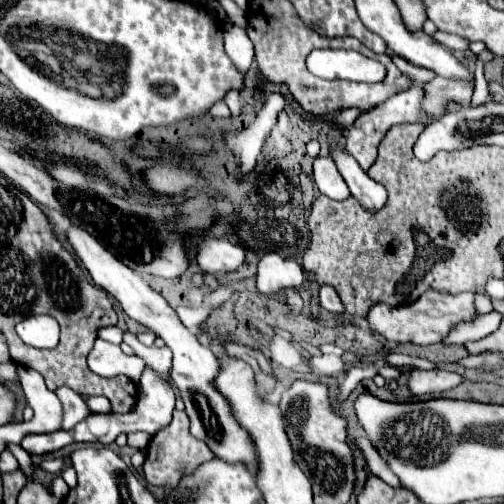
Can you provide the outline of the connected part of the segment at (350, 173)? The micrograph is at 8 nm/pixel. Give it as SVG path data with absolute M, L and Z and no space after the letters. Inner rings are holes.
M330 146L330 156L334 158L338 172L342 174L344 182L348 184L352 196L364 206L364 210L376 212L386 204L386 188L372 178L366 176L366 172L358 166L358 162L346 152L346 148Z

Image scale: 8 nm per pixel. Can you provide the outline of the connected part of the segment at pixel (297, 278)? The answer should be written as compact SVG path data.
M268 252L260 258L256 270L256 288L262 294L272 296L288 286L302 288L304 284L306 284L306 274L298 260L282 258L276 252Z

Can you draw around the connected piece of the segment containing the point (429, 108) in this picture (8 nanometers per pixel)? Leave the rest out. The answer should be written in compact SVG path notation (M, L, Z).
M432 78L424 84L424 100L422 100L422 112L430 118L440 116L448 110L448 104L458 104L462 108L470 106L472 88L468 84L456 84L456 80L444 80L444 78Z

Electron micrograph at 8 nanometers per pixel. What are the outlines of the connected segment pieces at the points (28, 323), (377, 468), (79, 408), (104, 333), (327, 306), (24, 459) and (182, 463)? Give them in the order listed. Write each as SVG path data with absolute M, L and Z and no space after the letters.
M49 315L25 316L16 326L18 336L28 346L38 349L53 349L60 340L60 327L56 319Z
M358 438L356 444L362 448L364 456L366 456L366 462L368 462L368 468L374 476L378 476L380 480L384 480L386 484L390 484L392 488L404 488L402 482L396 478L396 474L388 468L388 464L384 464L384 458L378 454L376 446L368 440L368 438Z
M58 388L56 396L60 398L60 402L64 406L64 424L62 424L64 430L72 430L78 422L82 422L90 414L84 398L80 394L72 392L70 388Z
M112 326L112 328L102 328L98 332L98 338L104 338L108 342L114 342L114 344L122 344L122 330Z
M324 284L324 286L320 288L318 302L320 302L320 306L322 306L324 310L328 310L328 312L332 312L332 314L342 314L342 312L344 312L344 306L342 306L342 300L340 300L338 292L336 292L332 286L328 286L328 284Z
M12 444L12 446L8 446L8 450L16 456L16 460L20 462L20 468L28 474L28 478L32 478L34 476L34 464L32 464L32 458L30 458L30 454L26 454L18 444Z
M176 410L172 422L166 428L162 428L148 446L148 456L142 466L144 480L154 486L174 488L174 484L178 484L178 480L180 480L180 472L192 472L192 468L198 468L204 460L210 460L212 456L214 454L206 446L206 442L202 442L190 434L190 420L188 420L186 412Z

